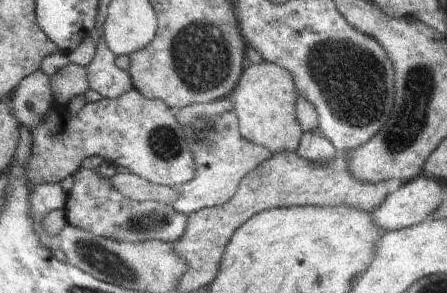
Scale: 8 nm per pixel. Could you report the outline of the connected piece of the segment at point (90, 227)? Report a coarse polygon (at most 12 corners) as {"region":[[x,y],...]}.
{"region":[[80,168],[67,223],[118,242],[174,244],[188,216],[136,202]]}

